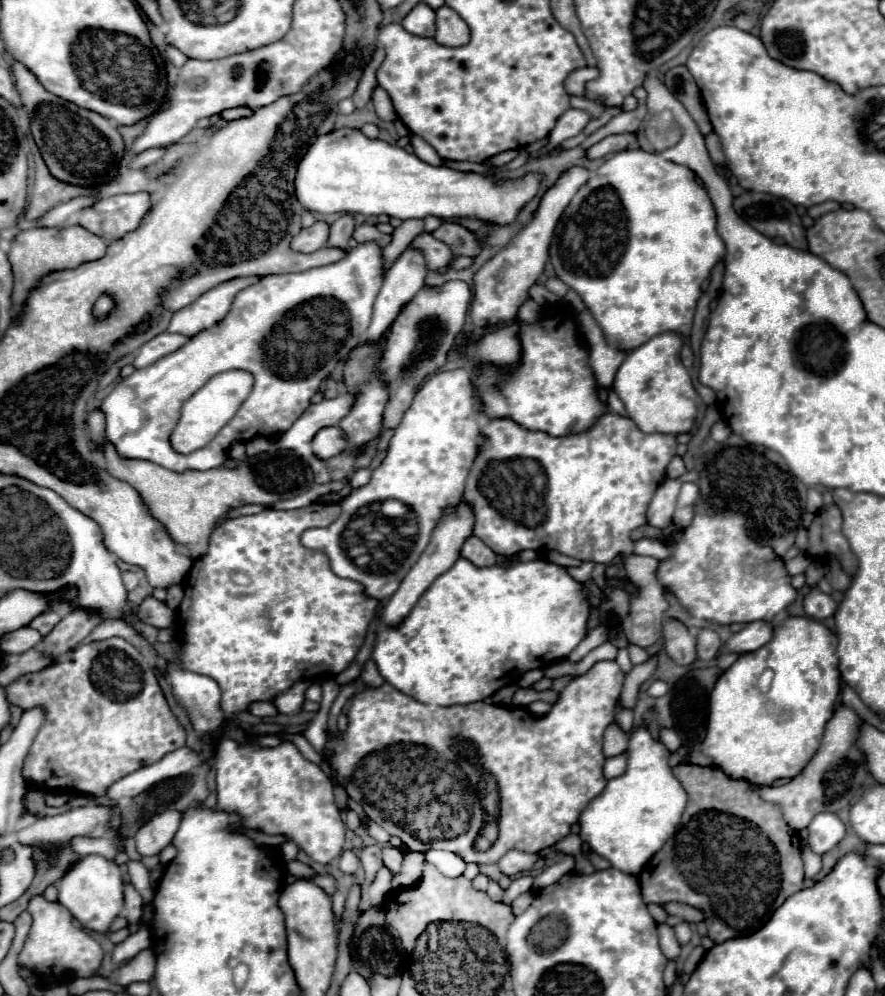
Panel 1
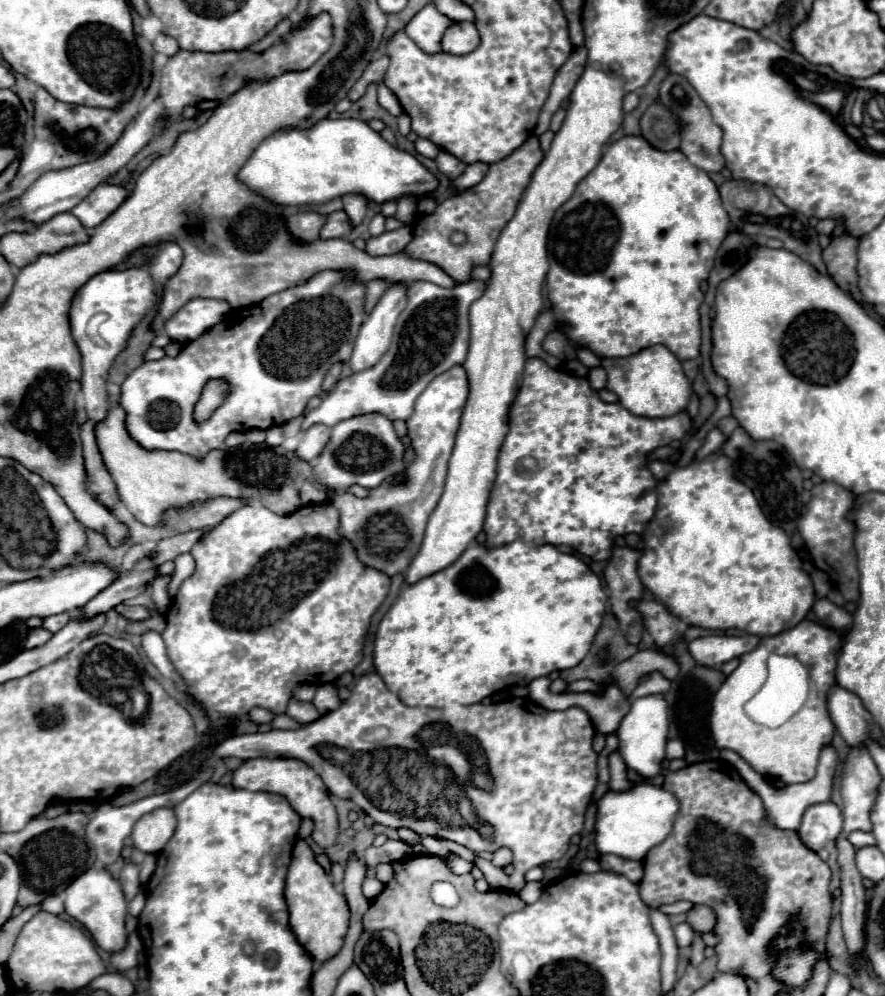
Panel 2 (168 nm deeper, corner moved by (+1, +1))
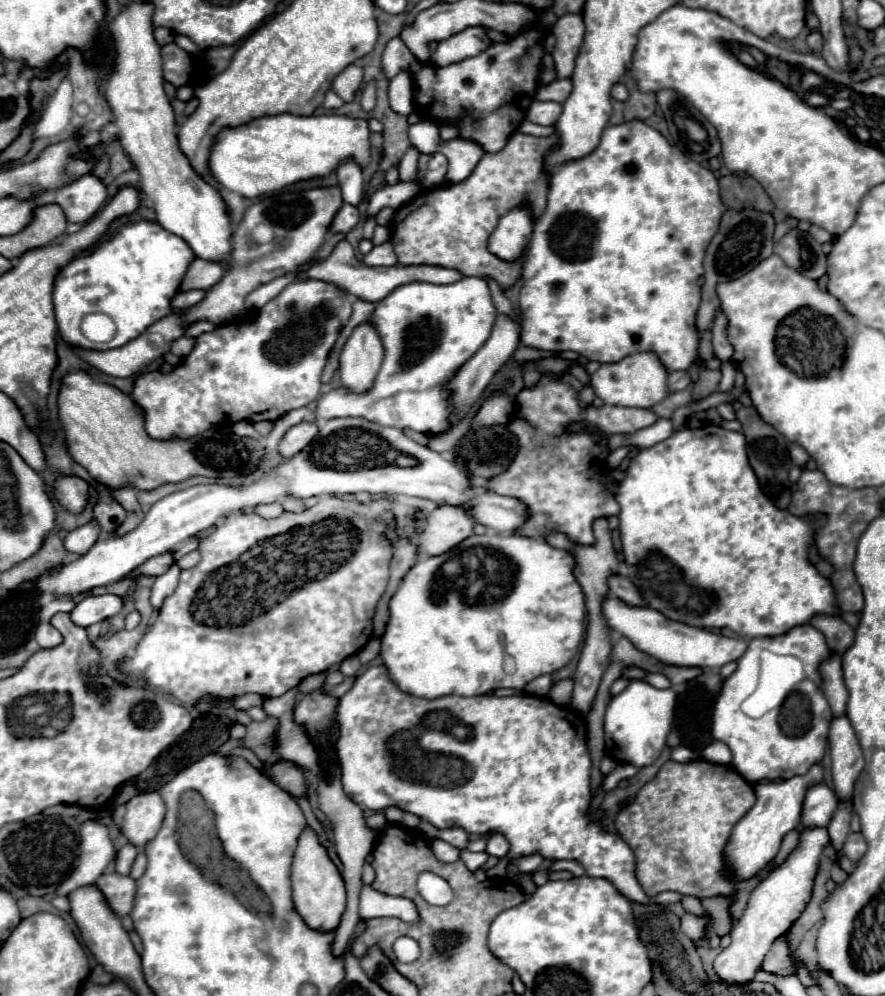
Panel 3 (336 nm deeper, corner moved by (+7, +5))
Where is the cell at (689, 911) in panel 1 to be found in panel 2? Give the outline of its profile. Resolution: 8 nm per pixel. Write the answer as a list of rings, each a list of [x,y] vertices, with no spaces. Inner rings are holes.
[[[694,906],[686,914],[686,922],[692,926],[694,932],[712,932],[716,918],[708,906]]]

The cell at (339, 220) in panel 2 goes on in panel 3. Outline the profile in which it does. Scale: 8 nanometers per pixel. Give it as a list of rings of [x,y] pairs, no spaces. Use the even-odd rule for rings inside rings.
[[[344,204],[344,206],[338,210],[338,214],[336,214],[330,230],[332,230],[332,232],[344,232],[344,234],[350,232],[350,230],[358,224],[358,216],[360,216],[360,212],[358,212],[356,206]]]

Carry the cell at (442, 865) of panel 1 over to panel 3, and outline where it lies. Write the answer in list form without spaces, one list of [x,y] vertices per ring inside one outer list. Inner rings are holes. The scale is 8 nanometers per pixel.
[[[462,850],[462,854],[460,854],[460,858],[464,860],[464,864],[472,870],[472,872],[476,872],[476,870],[480,870],[484,864],[486,864],[486,860],[488,860],[488,854],[486,852],[468,852],[468,850]]]

